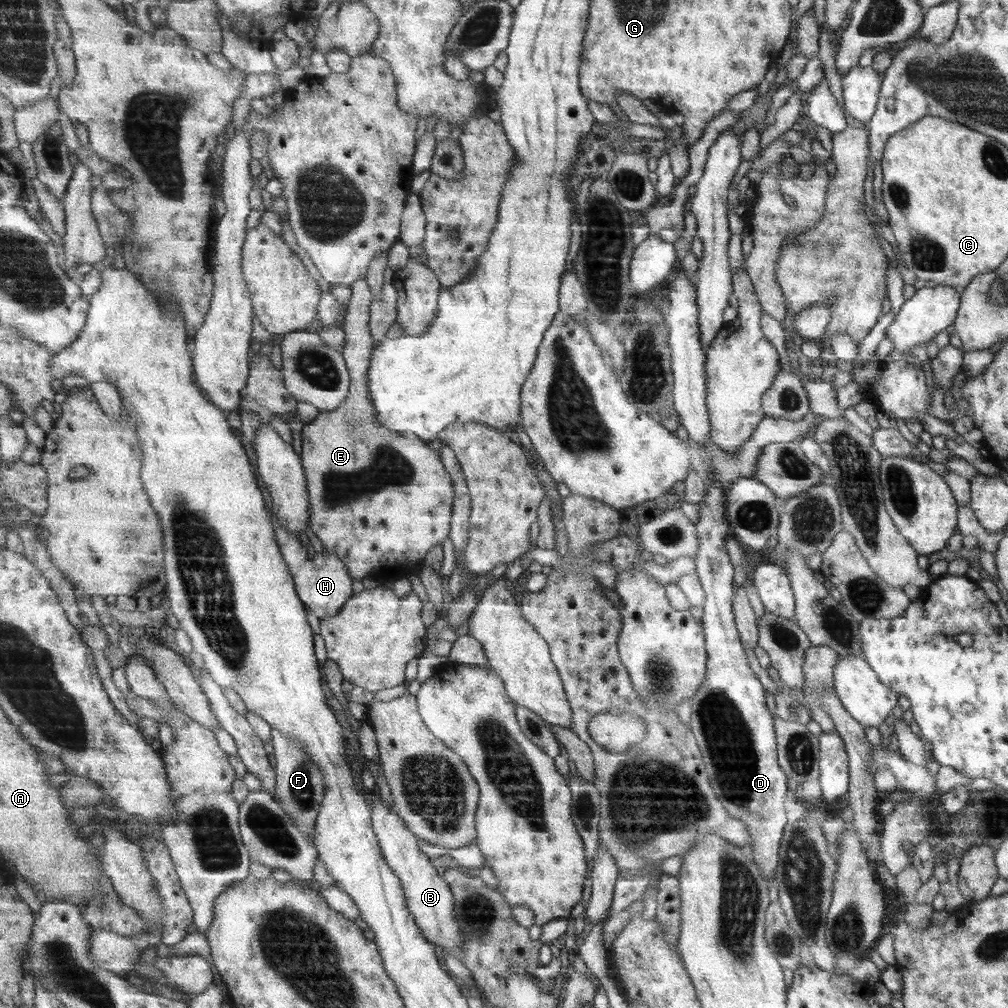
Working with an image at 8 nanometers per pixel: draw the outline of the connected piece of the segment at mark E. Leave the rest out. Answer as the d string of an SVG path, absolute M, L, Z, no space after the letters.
M365 278L351 288L352 297L342 325L346 332L342 353L350 371L350 395L336 411L320 411L313 422L302 429L301 458L311 504L310 535L321 540L327 553L335 554L345 562L354 580L374 576L393 579L420 569L431 550L450 536L455 486L440 452L431 450L427 442L414 433L391 432L379 424L368 387L368 370L375 347L370 329L370 306L375 296Z

